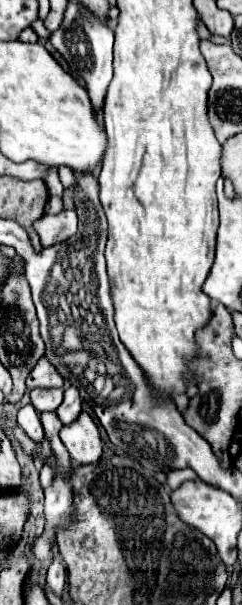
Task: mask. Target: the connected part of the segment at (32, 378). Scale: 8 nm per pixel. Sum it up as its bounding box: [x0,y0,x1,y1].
[26,357,64,391]

